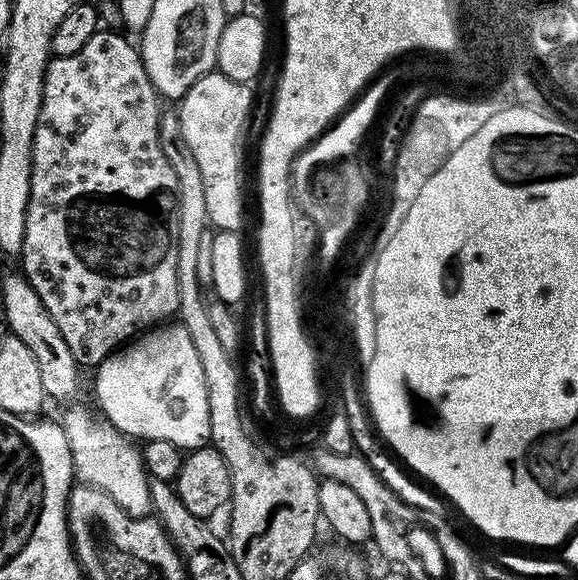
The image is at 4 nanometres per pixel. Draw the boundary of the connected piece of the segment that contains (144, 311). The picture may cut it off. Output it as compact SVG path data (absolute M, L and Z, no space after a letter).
M100 29L81 49L69 57L55 57L47 65L45 73L45 93L41 105L41 117L37 117L37 129L33 137L33 165L31 166L31 184L29 185L29 205L25 213L25 241L21 256L21 274L29 285L36 290L52 317L62 337L72 350L77 363L84 368L98 368L108 357L144 331L162 324L176 314L179 309L177 293L177 245L179 225L179 191L177 174L162 152L159 140L159 119L161 114L161 96L149 81L145 73L139 48L126 39L126 34L118 35L115 29Z

